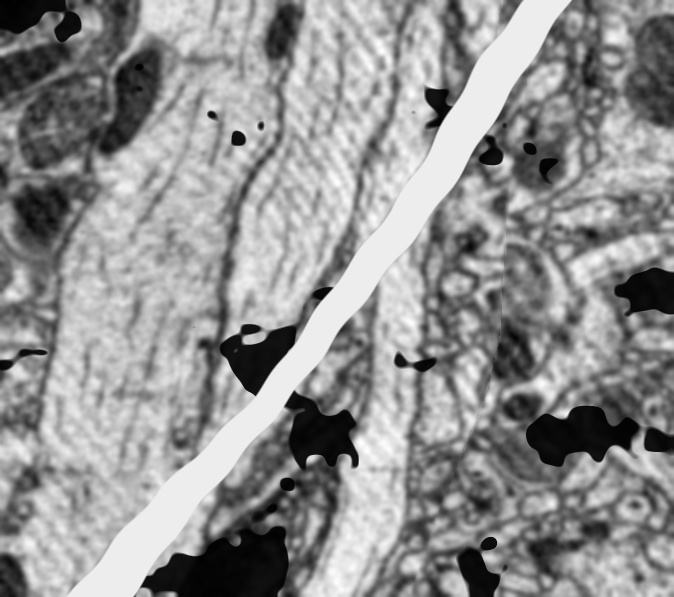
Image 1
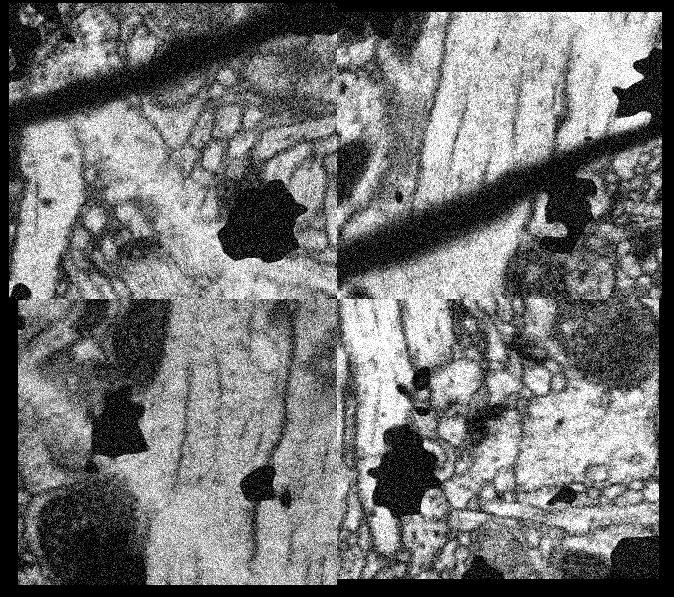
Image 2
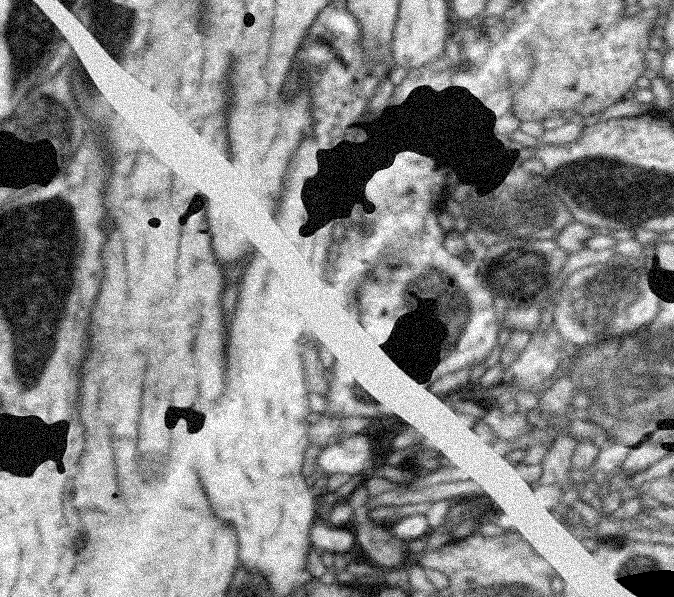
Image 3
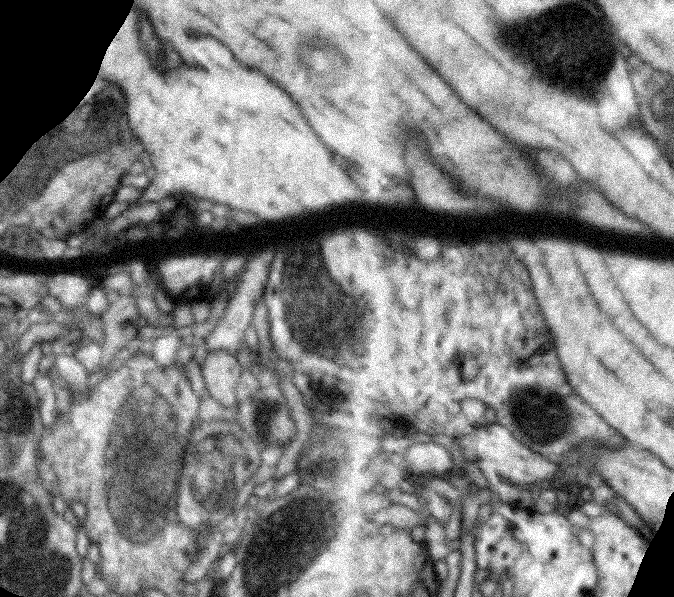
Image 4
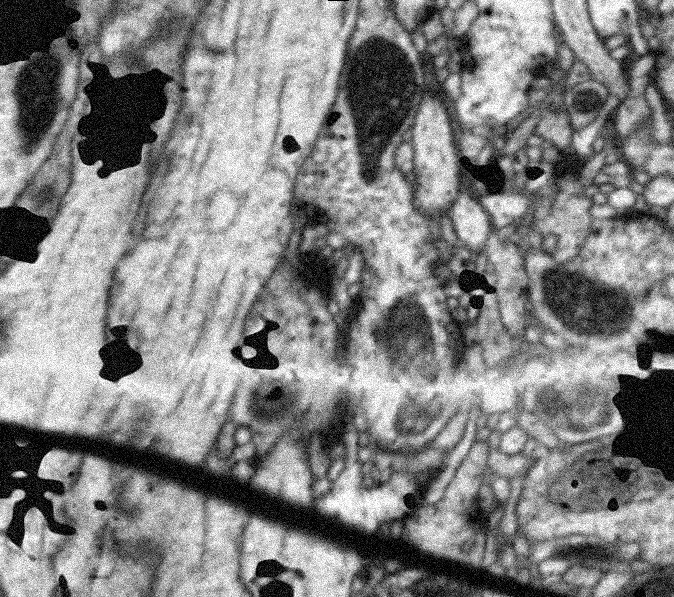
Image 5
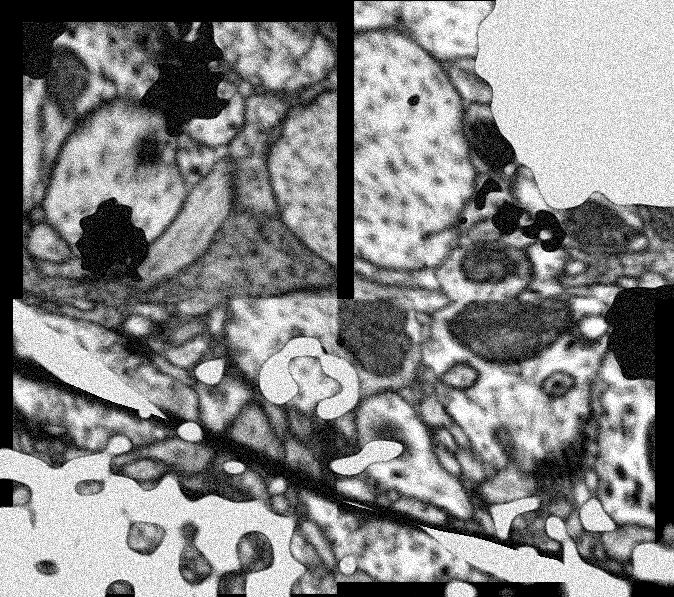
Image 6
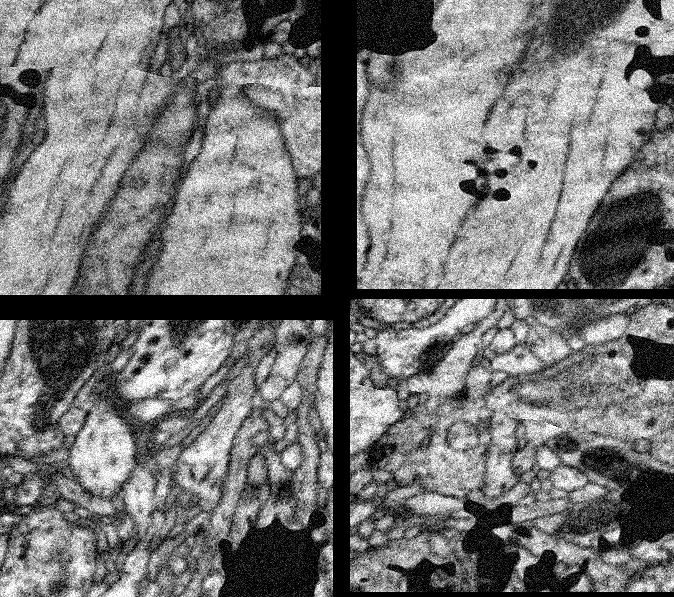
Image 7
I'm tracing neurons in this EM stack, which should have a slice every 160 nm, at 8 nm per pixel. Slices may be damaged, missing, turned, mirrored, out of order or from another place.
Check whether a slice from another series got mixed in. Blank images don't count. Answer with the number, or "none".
6

